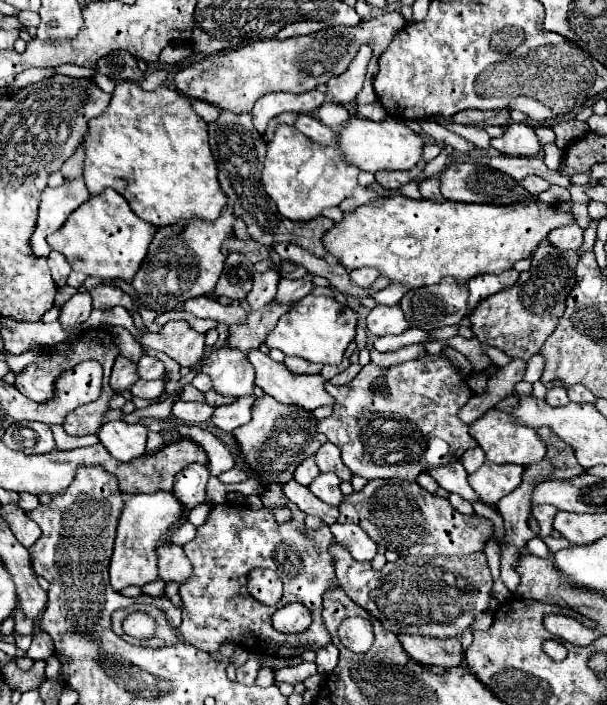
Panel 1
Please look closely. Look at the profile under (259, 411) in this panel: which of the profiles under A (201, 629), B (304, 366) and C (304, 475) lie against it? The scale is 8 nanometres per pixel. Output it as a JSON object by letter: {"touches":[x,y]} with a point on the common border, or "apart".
{"A":{"touches":[273,483]},"B":"apart","C":{"touches":[300,463]}}

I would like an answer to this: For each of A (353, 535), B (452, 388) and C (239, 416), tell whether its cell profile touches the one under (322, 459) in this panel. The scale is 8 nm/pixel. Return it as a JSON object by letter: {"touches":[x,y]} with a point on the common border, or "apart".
{"A":"apart","B":{"touches":[340,456]},"C":"apart"}

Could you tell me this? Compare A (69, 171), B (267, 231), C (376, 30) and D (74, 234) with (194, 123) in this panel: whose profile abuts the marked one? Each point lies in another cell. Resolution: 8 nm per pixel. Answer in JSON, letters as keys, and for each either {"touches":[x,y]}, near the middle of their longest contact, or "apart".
{"A":{"touches":[83,160]},"B":{"touches":[216,165]},"C":{"touches":[181,92]},"D":{"touches":[128,204]}}

